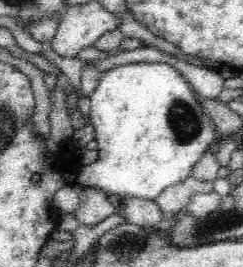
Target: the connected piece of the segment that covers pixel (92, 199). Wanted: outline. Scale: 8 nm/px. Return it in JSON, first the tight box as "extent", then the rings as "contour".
{"extent":[75,186,116,228],"contour":[[[82,186],[81,188],[82,199],[75,213],[81,226],[93,228],[116,212],[116,202],[102,191],[100,192],[98,187]]]}

